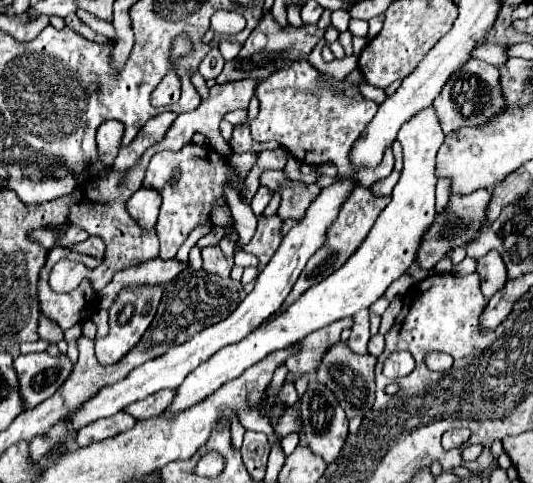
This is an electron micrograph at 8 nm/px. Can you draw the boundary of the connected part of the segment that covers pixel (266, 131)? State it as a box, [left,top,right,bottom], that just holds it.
[250,58,394,188]

